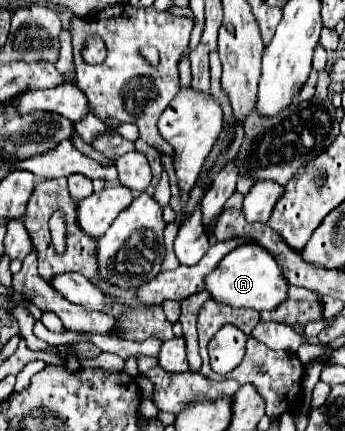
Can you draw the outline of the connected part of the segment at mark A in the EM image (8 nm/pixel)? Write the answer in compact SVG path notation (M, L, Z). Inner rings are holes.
M247 243L241 245L239 249L233 249L219 261L219 265L207 275L205 281L205 291L211 295L213 301L221 305L231 305L231 307L245 307L245 309L255 309L255 311L271 311L275 305L281 305L287 297L287 281L271 253L267 253L263 247Z

